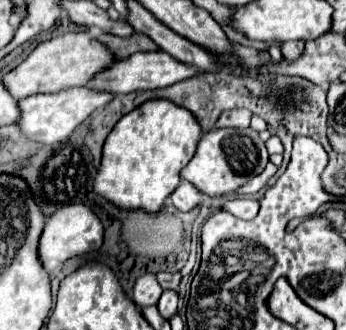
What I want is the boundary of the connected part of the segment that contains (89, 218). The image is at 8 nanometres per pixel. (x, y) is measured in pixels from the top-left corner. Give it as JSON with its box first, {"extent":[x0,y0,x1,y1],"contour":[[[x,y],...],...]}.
{"extent":[40,203,104,265],"contour":[[[70,203],[60,207],[54,215],[44,225],[44,233],[40,237],[40,257],[44,265],[54,265],[54,263],[64,263],[70,257],[98,251],[104,239],[104,227],[100,217],[84,203]]]}

